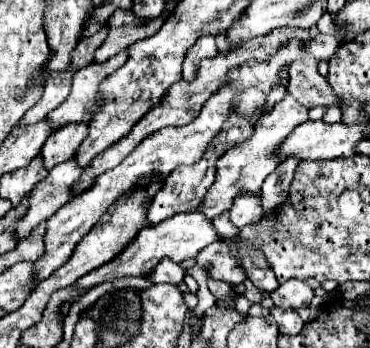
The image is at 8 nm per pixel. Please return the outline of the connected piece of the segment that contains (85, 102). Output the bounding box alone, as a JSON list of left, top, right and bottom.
[46,51,128,129]

